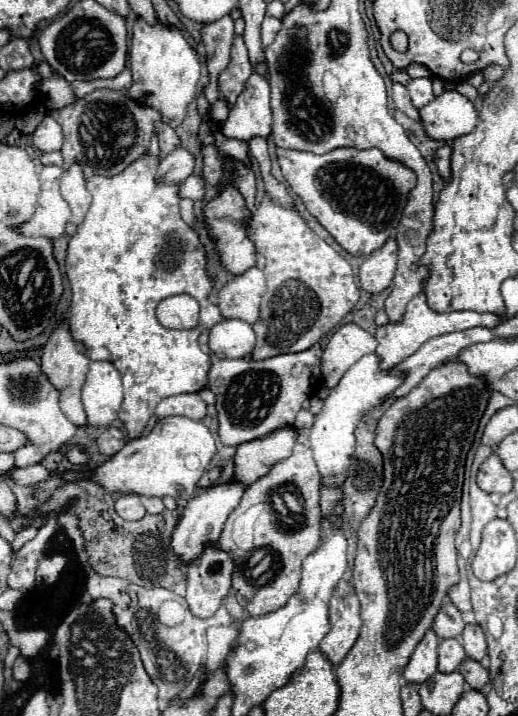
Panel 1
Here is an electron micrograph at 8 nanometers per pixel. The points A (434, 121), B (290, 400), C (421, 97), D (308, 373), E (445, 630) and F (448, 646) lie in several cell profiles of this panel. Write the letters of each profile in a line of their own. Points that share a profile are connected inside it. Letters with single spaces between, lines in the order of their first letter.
A
B D
C
E
F

